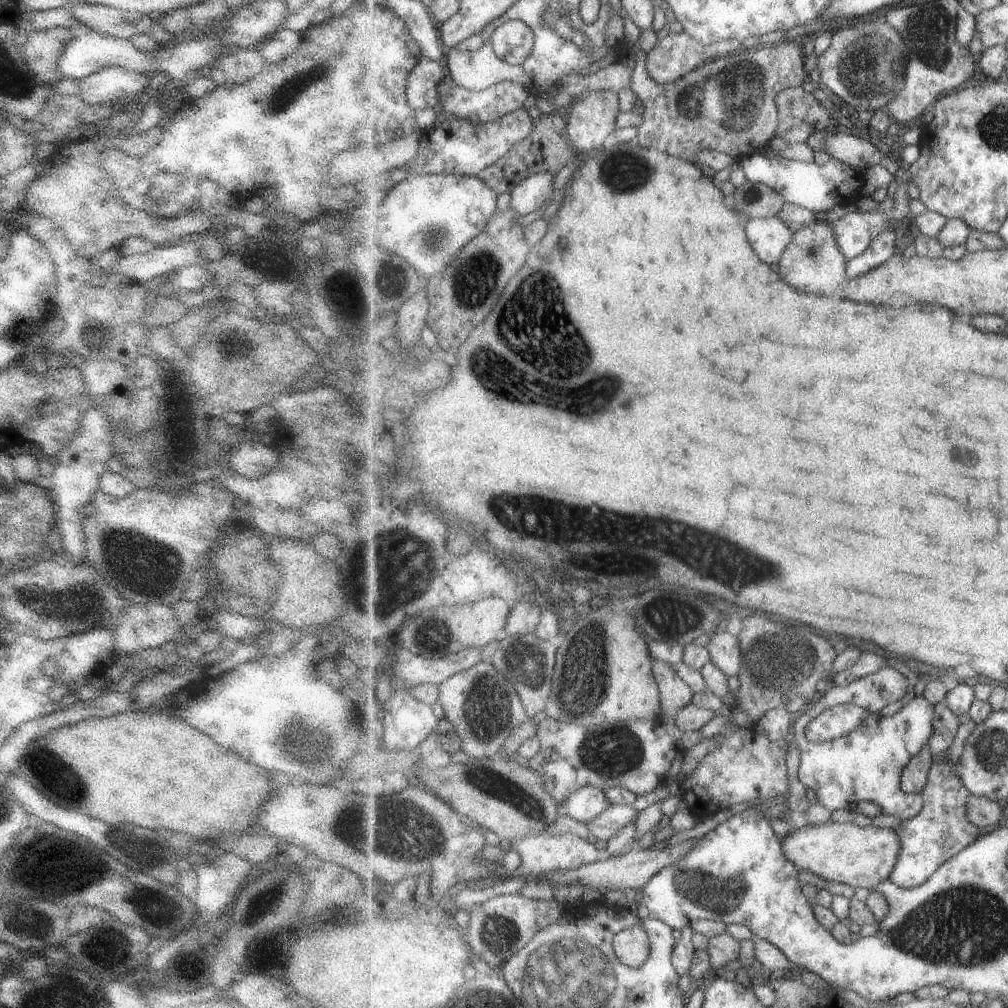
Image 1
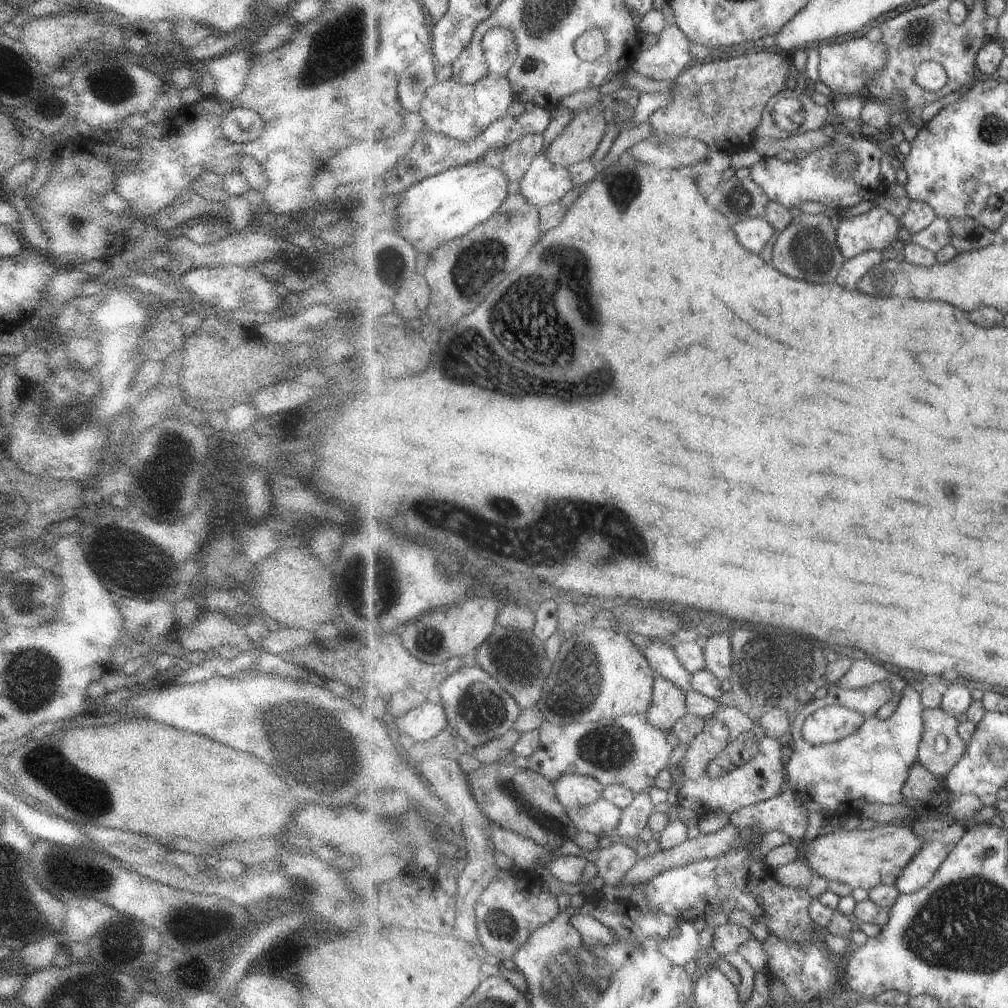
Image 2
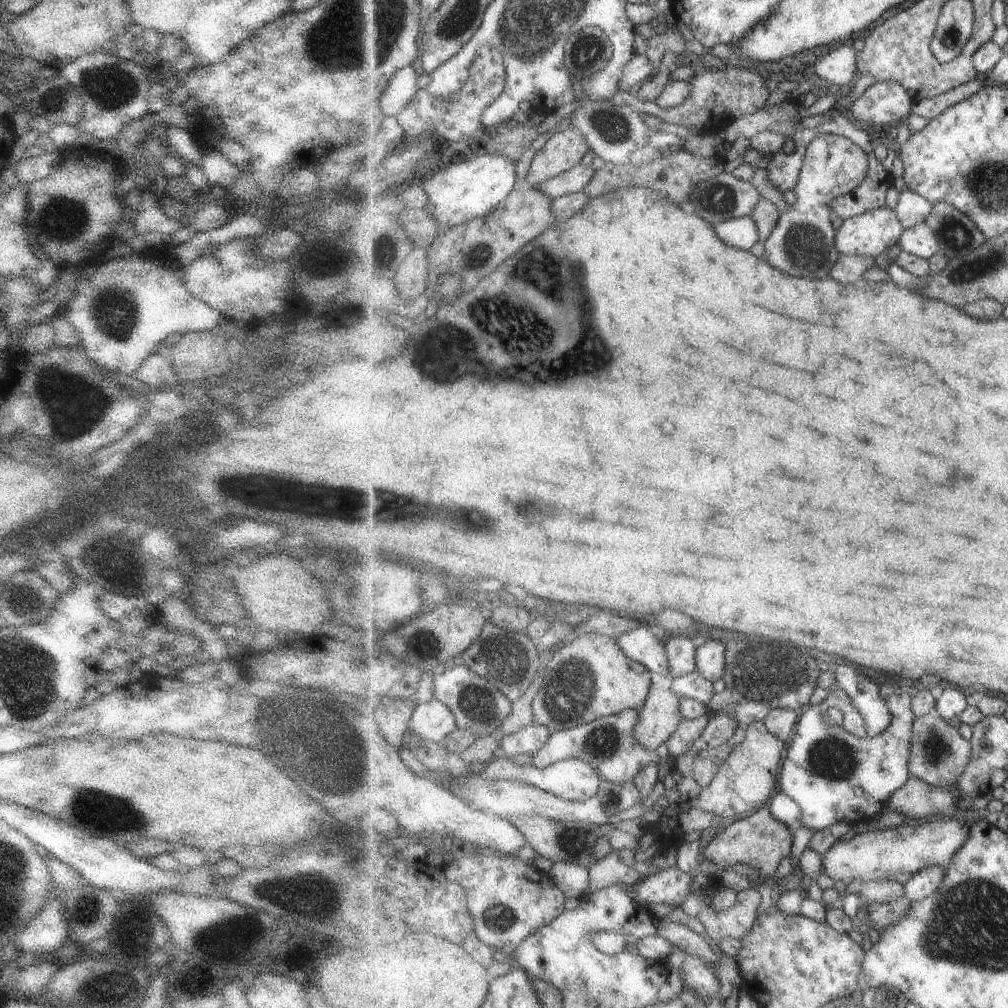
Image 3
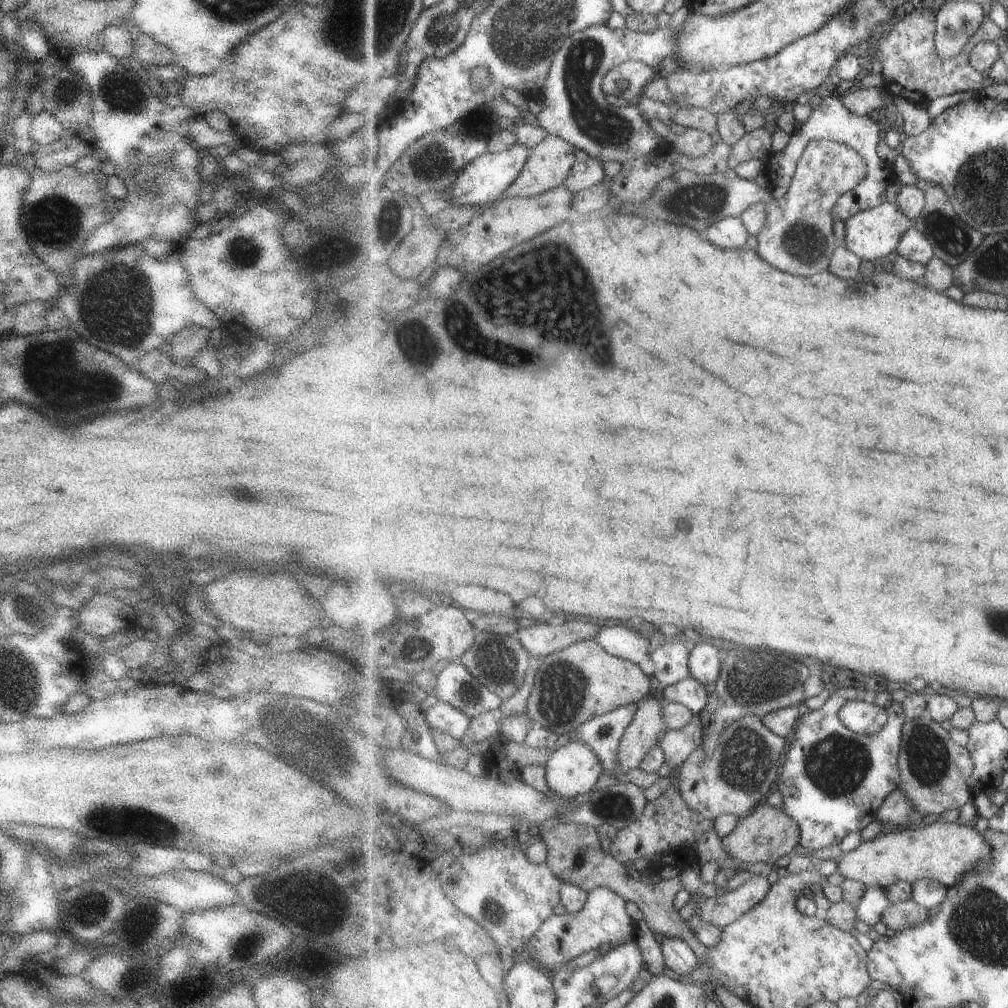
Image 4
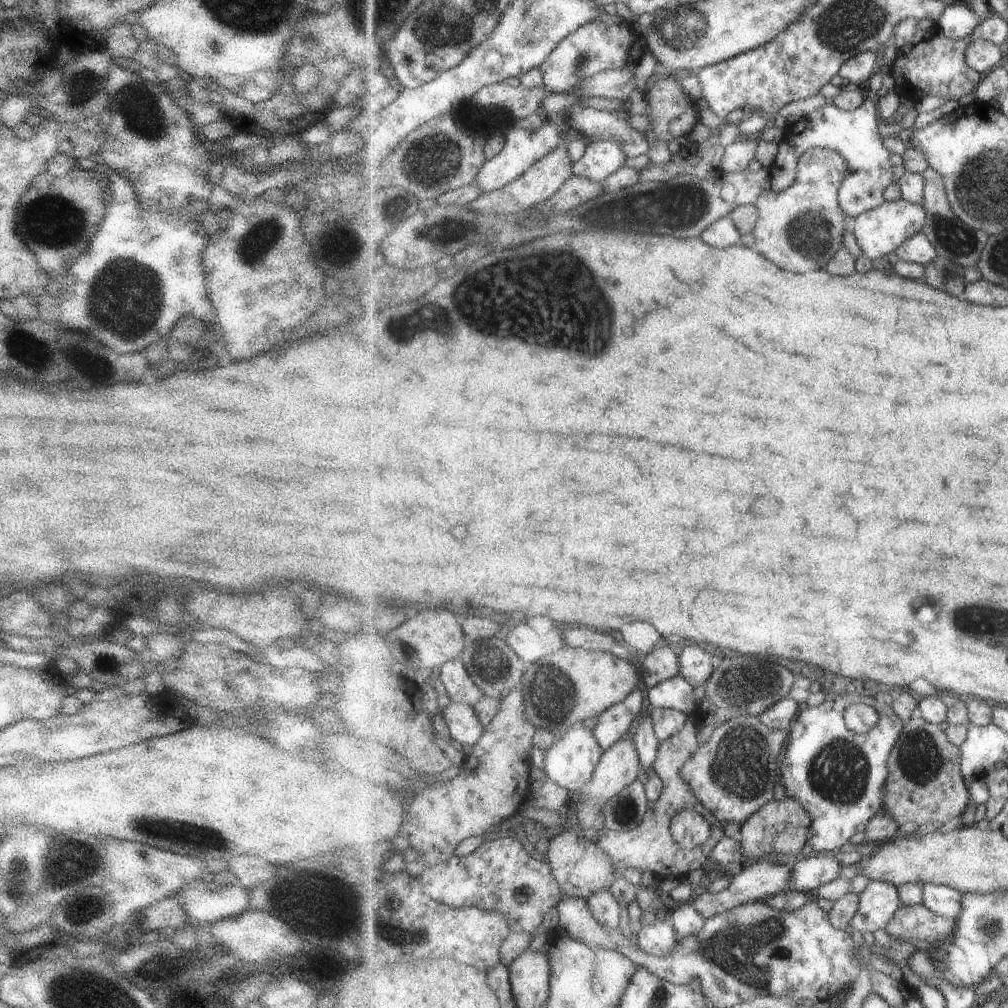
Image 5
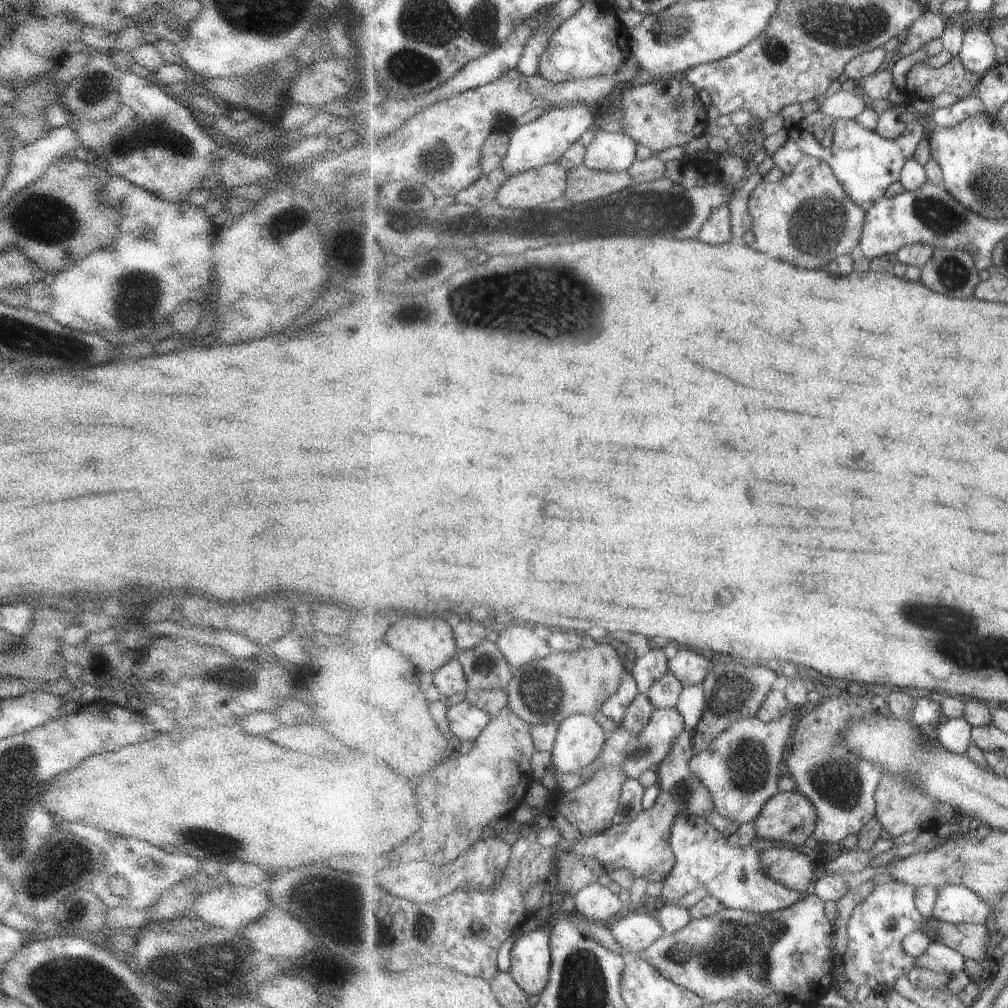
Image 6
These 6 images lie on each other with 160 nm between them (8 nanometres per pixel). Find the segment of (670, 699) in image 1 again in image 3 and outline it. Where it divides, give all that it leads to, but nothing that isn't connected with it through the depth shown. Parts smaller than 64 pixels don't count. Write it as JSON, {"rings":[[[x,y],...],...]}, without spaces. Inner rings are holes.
{"rings":[[[651,672],[651,690],[647,697],[646,703],[640,710],[640,719],[634,730],[635,738],[648,749],[656,749],[670,739],[670,736],[677,730],[679,723],[682,722],[684,716],[680,704],[682,697],[676,695],[671,690],[673,677],[667,674],[657,674]]]}

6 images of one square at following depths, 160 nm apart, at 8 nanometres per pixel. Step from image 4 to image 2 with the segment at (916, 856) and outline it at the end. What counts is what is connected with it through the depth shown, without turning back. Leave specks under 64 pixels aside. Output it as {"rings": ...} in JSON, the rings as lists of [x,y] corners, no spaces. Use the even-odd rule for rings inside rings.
{"rings":[[[910,822],[900,826],[878,824],[871,830],[841,830],[839,827],[805,845],[803,865],[829,881],[849,884],[852,888],[862,887],[869,892],[879,884],[897,884],[915,856],[926,846],[927,840],[915,832]]]}

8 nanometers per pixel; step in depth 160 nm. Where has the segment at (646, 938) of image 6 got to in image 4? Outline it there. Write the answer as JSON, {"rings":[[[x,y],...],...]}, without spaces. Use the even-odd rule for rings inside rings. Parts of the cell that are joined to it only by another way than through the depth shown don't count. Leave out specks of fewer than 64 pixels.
{"rings":[[[665,937],[660,946],[666,966],[679,976],[687,977],[700,965],[699,957],[684,940]]]}

